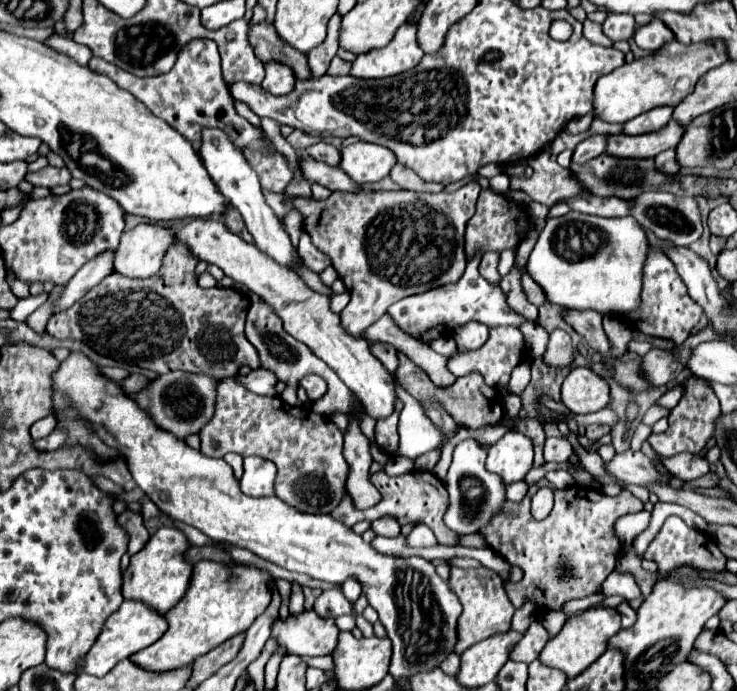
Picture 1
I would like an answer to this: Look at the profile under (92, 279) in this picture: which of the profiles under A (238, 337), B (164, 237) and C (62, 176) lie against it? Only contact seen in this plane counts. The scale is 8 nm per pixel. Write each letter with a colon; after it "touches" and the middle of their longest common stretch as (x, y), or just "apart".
A: touches (85, 294)
B: touches (112, 261)
C: apart

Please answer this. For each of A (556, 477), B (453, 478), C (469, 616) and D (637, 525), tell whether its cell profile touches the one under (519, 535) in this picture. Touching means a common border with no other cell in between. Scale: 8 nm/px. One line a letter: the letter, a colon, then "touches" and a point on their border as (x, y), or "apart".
A: touches (563, 488)
B: touches (493, 516)
C: touches (508, 595)
D: touches (616, 521)

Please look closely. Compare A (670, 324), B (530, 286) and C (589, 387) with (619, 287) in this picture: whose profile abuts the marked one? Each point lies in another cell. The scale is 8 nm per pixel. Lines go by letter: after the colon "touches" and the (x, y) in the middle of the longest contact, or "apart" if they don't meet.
A: touches (641, 286)
B: touches (539, 285)
C: apart

